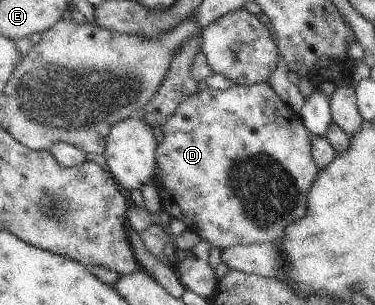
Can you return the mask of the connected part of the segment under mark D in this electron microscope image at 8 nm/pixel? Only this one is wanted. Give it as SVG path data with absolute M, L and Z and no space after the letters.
M268 82L251 84L250 86L231 86L226 90L206 88L186 97L176 112L160 127L159 142L156 147L156 177L155 185L160 195L161 208L172 219L179 219L185 223L187 229L195 232L202 240L211 242L213 246L228 248L237 244L261 245L265 242L281 241L284 229L305 217L308 210L308 193L315 183L320 169L317 167L312 156L312 133L305 127L298 111L287 105Z

